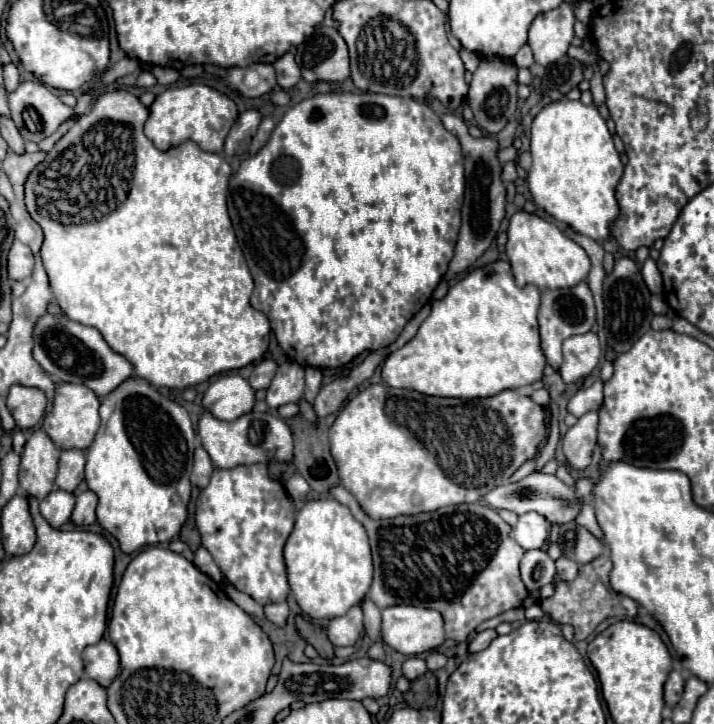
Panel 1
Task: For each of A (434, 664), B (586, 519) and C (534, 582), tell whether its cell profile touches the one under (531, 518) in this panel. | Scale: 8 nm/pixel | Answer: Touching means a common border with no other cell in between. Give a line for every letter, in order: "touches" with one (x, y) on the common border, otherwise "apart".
A: apart
B: apart
C: touches (533, 548)

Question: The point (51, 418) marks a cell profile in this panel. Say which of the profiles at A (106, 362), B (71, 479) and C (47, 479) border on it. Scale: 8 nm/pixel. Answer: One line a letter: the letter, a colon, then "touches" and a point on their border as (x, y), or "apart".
A: touches (81, 384)
B: touches (72, 448)
C: touches (49, 437)

